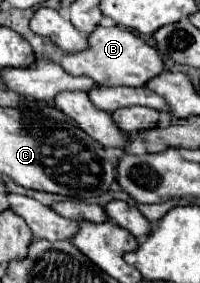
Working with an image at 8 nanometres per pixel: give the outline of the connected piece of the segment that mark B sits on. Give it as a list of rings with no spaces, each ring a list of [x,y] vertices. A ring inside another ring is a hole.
[[[97,27],[95,33],[89,35],[89,49],[85,49],[85,53],[73,53],[65,57],[63,53],[57,53],[53,45],[45,45],[45,51],[47,51],[45,57],[49,57],[51,61],[61,61],[67,73],[89,75],[103,87],[117,87],[117,85],[143,87],[147,85],[147,81],[167,71],[159,51],[149,43],[145,43],[141,37],[137,37],[133,31],[123,27]]]

